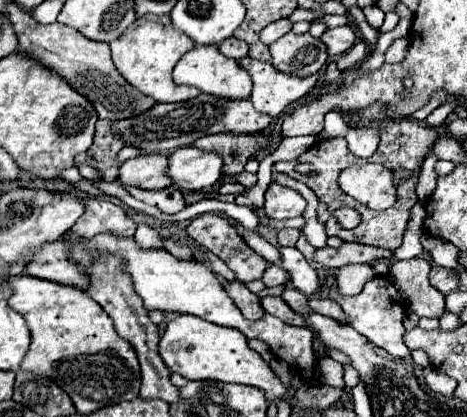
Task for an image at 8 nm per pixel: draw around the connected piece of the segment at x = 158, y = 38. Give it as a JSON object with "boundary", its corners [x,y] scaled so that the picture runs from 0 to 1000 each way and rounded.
{"boundary":[[[362,38],[302,43],[281,67],[272,67],[272,77],[255,86],[255,96],[242,96],[233,110],[242,125],[242,153],[255,168],[255,177],[285,211],[293,211],[310,230],[323,230],[332,245],[396,245],[426,225],[422,211],[379,206],[366,187],[366,173],[383,149],[383,139],[409,115],[418,115],[418,106],[409,106],[405,86],[392,86],[388,77],[375,77],[375,67],[366,67]]]}

